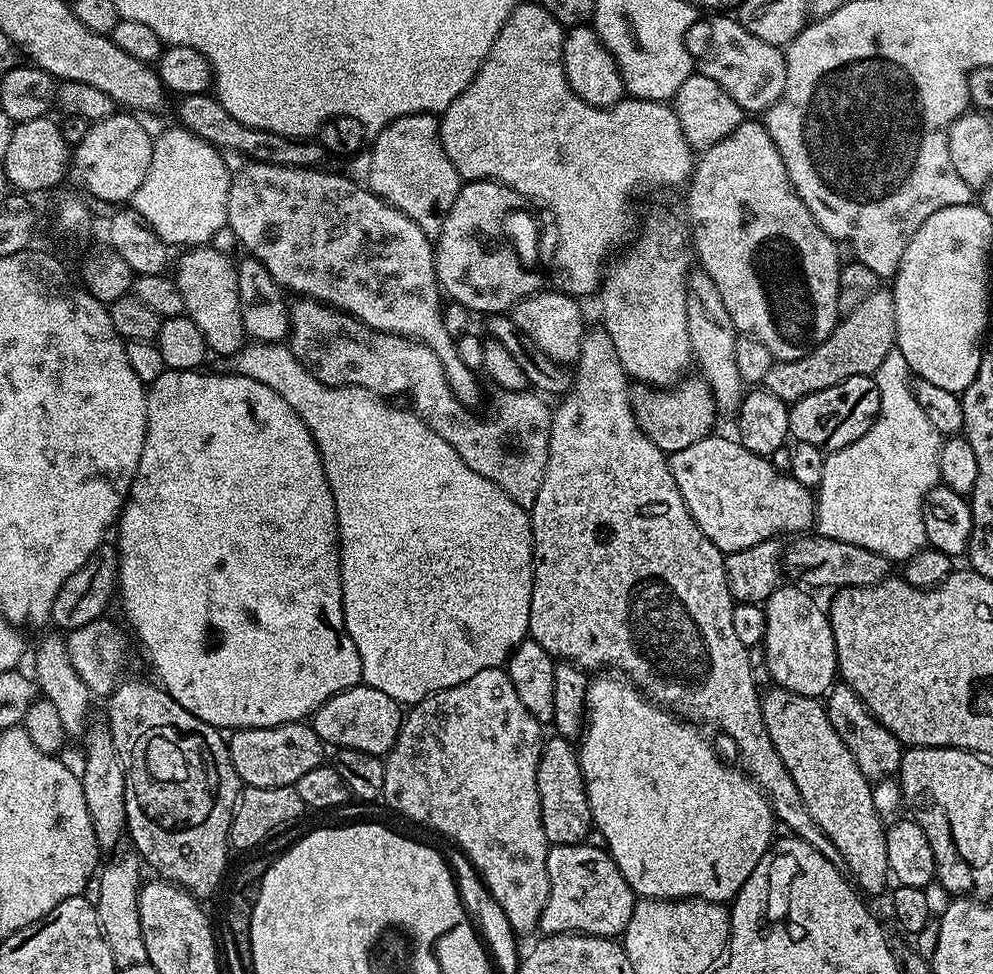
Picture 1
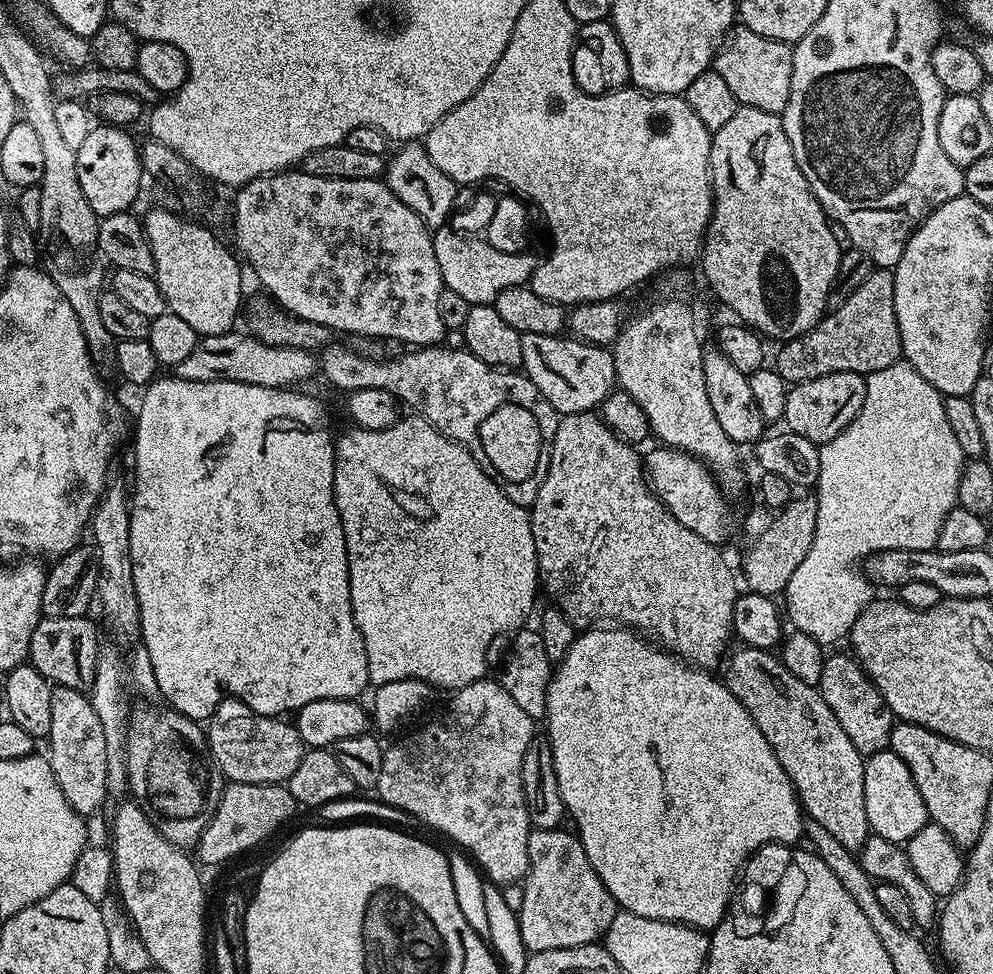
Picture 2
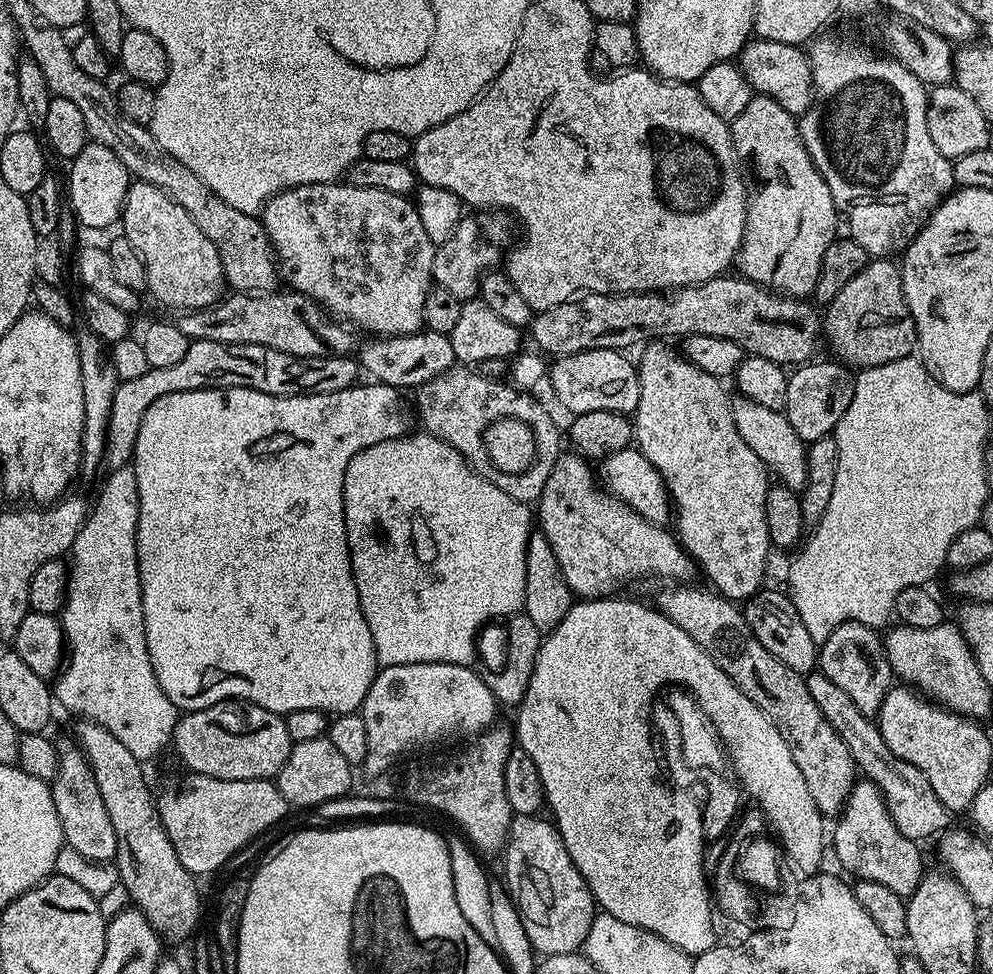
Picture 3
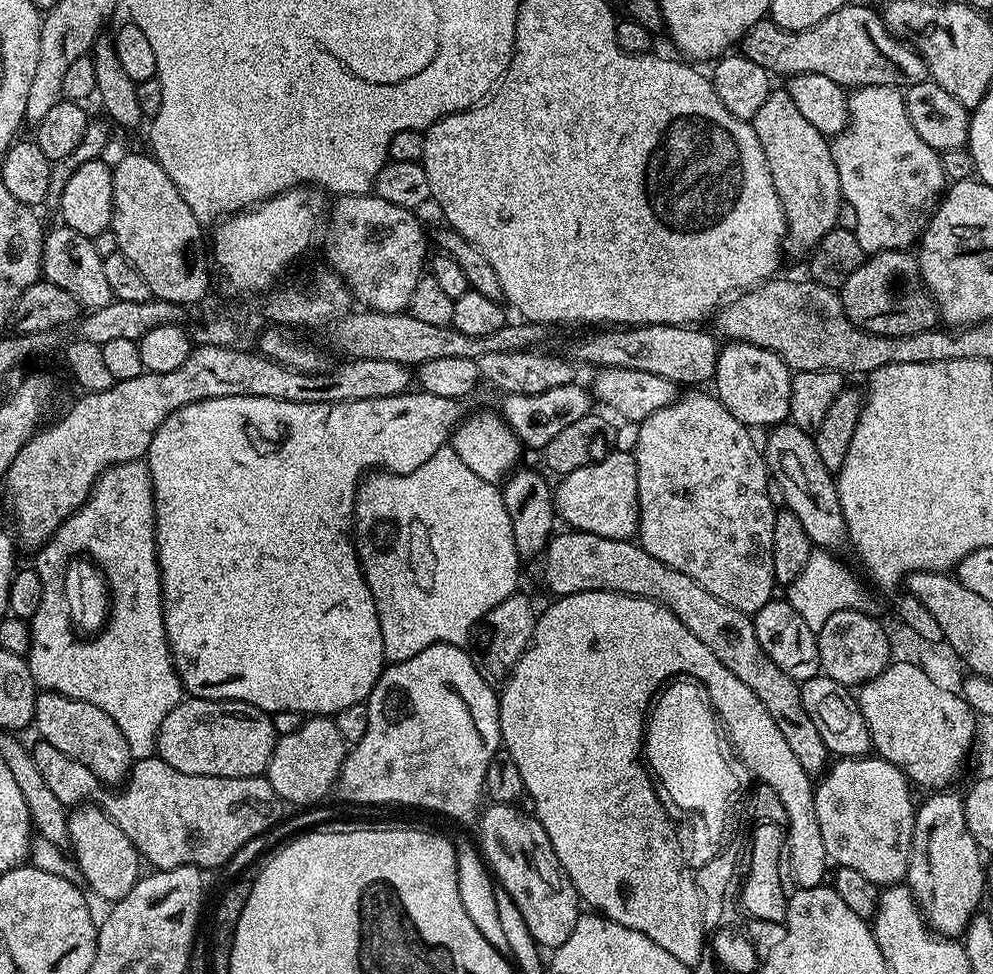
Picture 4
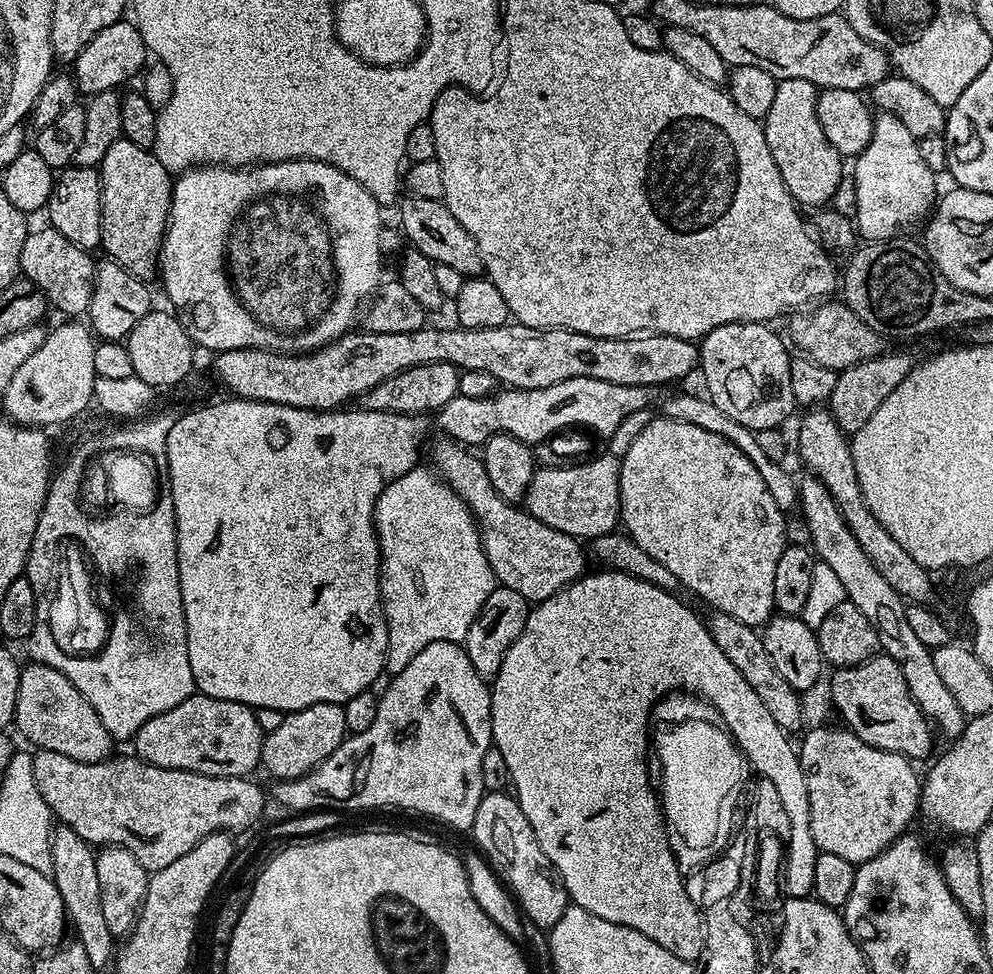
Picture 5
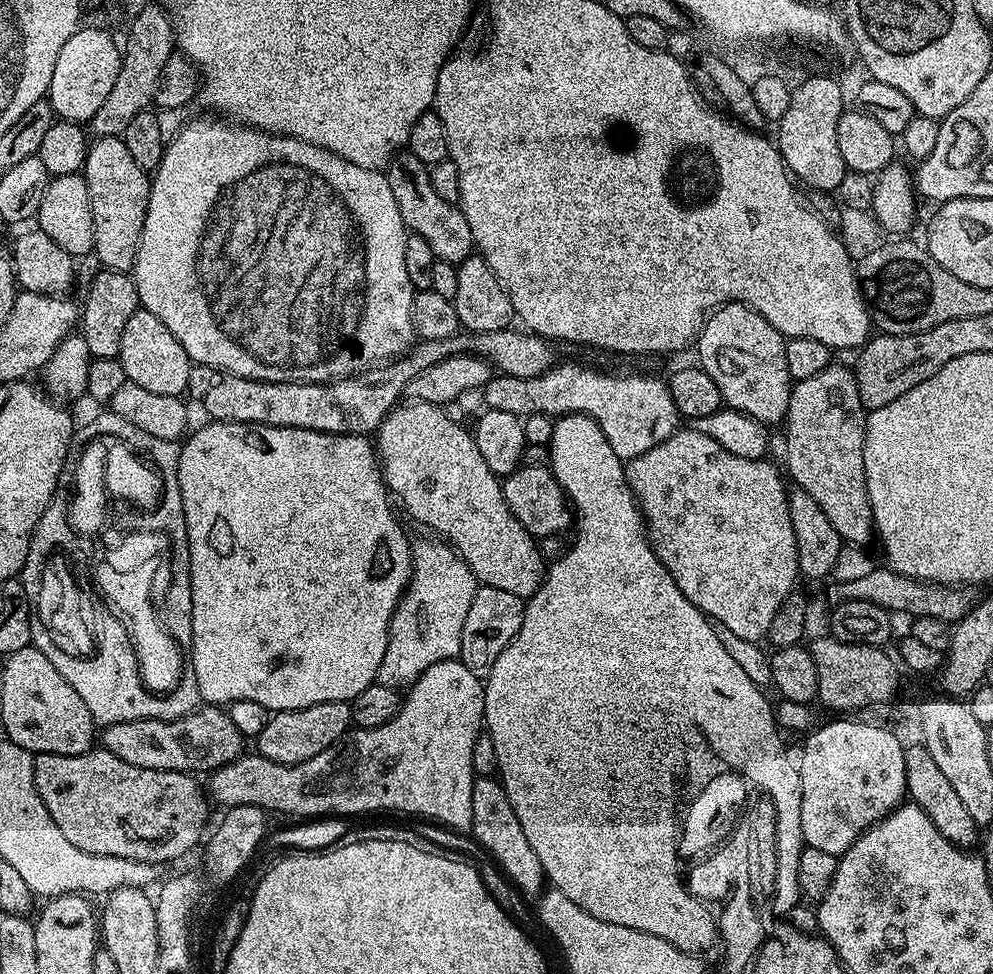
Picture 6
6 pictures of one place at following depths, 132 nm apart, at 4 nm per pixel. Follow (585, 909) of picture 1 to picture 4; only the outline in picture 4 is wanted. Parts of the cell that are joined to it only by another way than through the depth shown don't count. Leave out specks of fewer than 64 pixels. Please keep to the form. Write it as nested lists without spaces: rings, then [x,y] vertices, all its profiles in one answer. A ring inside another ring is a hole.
[[[489,803],[487,807],[478,816],[478,847],[499,887],[508,891],[517,904],[539,947],[556,948],[570,938],[570,930],[574,930],[582,914],[580,895],[574,890],[562,862],[558,862],[558,854],[554,854],[550,838],[535,815],[524,813],[516,804]]]

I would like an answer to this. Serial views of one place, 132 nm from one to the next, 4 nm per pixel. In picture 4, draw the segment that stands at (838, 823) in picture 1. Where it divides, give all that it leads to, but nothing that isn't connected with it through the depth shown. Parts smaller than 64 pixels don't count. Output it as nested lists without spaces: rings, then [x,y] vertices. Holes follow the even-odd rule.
[[[564,530],[564,533],[553,535],[547,548],[542,553],[544,559],[544,584],[553,593],[553,597],[569,596],[579,592],[621,592],[627,596],[637,596],[653,600],[655,604],[663,604],[669,608],[686,630],[694,634],[754,694],[758,694],[758,702],[766,706],[770,718],[778,730],[782,730],[782,738],[786,738],[790,750],[794,750],[794,758],[802,765],[802,770],[809,774],[820,774],[830,763],[830,753],[823,744],[822,735],[817,726],[810,720],[810,715],[803,709],[800,697],[800,684],[792,680],[762,650],[756,640],[752,616],[746,612],[734,610],[726,602],[714,598],[710,590],[702,590],[694,578],[686,578],[686,574],[666,566],[666,562],[658,562],[654,554],[646,554],[639,543],[632,540],[615,540],[602,538],[598,534]]]

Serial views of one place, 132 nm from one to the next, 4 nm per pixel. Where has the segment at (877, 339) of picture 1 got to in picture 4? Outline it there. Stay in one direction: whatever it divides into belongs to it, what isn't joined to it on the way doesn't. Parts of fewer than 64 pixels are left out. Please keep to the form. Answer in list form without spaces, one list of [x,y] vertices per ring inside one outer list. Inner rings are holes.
[[[908,250],[871,253],[864,263],[858,266],[858,270],[854,270],[850,278],[846,278],[838,295],[850,322],[854,322],[864,332],[873,332],[879,336],[905,336],[918,334],[922,330],[930,330],[938,324],[936,301],[928,295],[928,290],[924,286],[919,259]]]

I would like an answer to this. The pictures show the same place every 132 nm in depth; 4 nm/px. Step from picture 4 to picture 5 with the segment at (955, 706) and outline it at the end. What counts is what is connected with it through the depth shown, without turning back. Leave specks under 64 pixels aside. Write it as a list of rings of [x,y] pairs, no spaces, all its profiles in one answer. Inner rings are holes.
[[[877,654],[866,662],[849,668],[836,668],[832,676],[832,704],[840,711],[840,716],[848,731],[853,732],[862,742],[870,746],[878,746],[878,750],[890,750],[919,762],[932,748],[934,729],[917,706],[910,690],[906,686],[906,678],[902,678],[900,664],[894,658]]]

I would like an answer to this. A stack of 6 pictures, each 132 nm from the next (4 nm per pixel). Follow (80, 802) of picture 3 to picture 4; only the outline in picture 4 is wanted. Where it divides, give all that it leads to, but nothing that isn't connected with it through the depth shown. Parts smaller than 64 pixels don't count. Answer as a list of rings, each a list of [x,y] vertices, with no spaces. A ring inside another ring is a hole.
[[[85,802],[68,814],[68,841],[72,856],[84,875],[83,883],[93,888],[102,899],[115,902],[130,894],[142,875],[140,851],[122,834],[122,830],[95,803]]]

